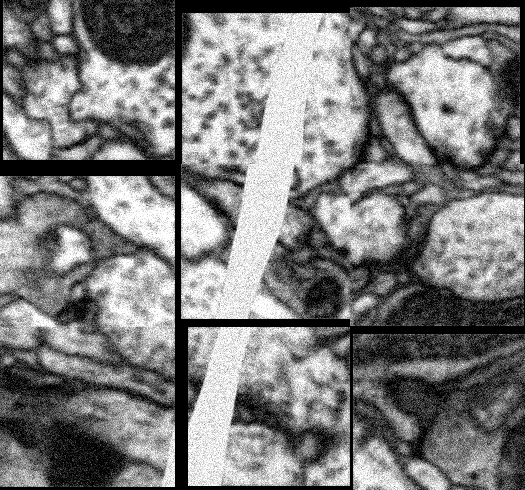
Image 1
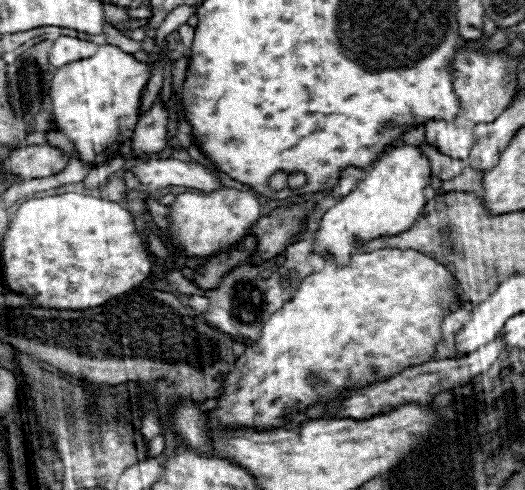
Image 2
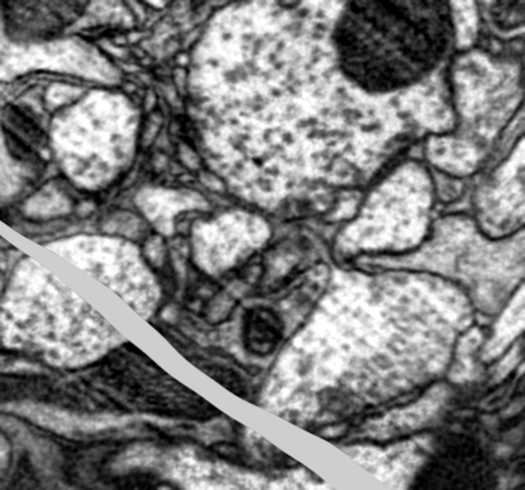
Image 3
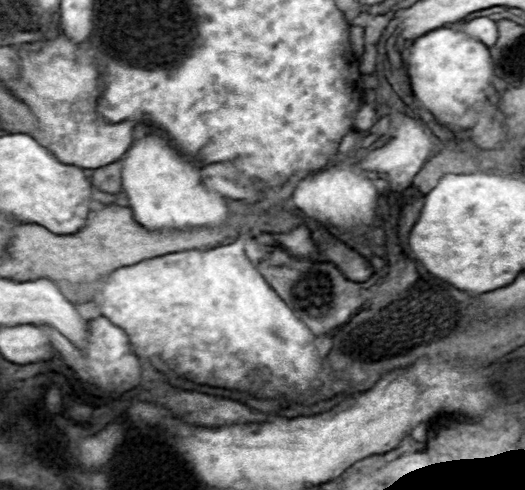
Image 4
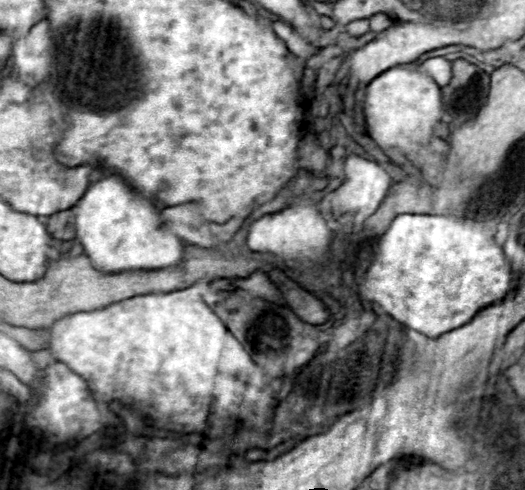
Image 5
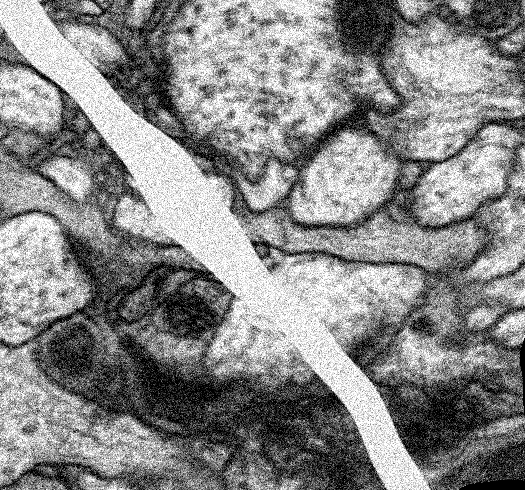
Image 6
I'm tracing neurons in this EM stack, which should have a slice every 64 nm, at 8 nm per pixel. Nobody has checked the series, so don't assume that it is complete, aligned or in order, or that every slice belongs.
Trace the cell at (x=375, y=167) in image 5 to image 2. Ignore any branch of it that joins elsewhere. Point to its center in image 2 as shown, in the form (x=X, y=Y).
(x=155, y=174)

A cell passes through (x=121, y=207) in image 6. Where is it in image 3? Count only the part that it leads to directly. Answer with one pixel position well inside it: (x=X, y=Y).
(x=221, y=243)

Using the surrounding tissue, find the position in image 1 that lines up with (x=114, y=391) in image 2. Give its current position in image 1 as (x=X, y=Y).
(x=445, y=392)

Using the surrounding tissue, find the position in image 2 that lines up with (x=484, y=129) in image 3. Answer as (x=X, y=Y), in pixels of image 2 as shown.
(x=483, y=113)

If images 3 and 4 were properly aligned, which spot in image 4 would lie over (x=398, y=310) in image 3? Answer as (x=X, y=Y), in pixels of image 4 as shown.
(x=178, y=294)

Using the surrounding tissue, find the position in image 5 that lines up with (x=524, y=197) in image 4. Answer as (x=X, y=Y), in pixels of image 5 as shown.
(x=480, y=236)

